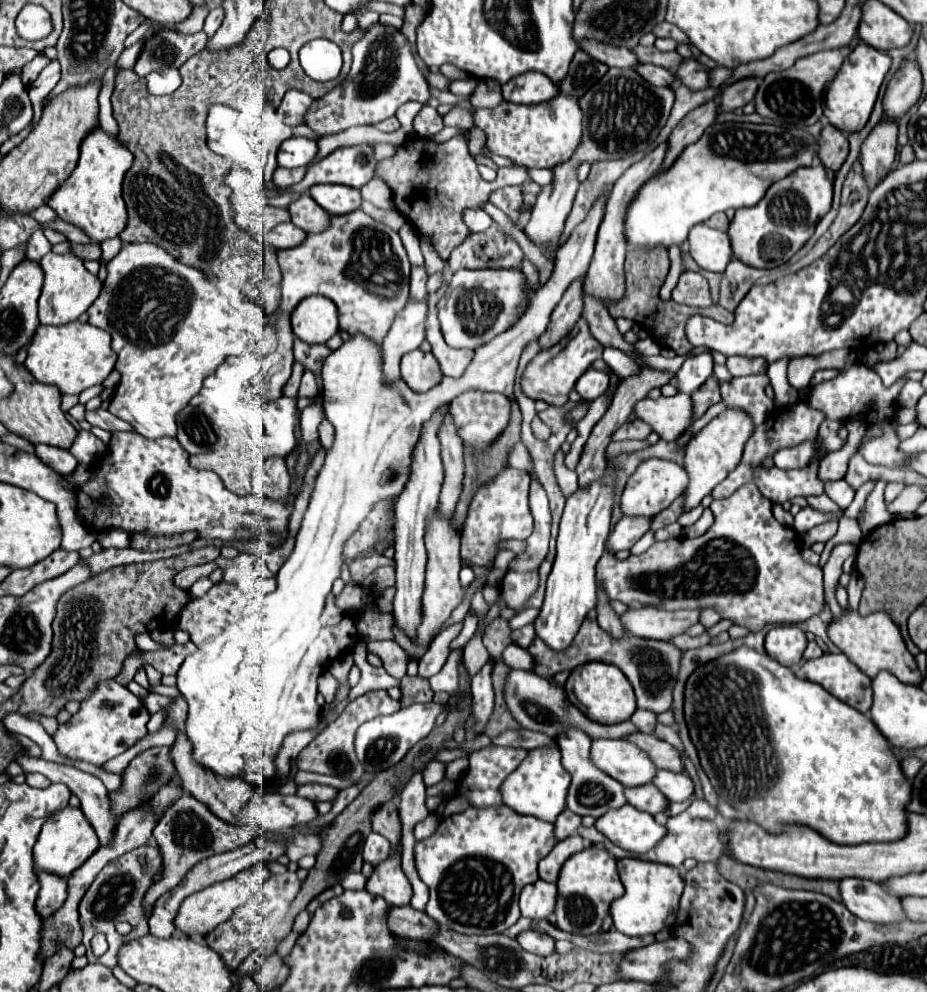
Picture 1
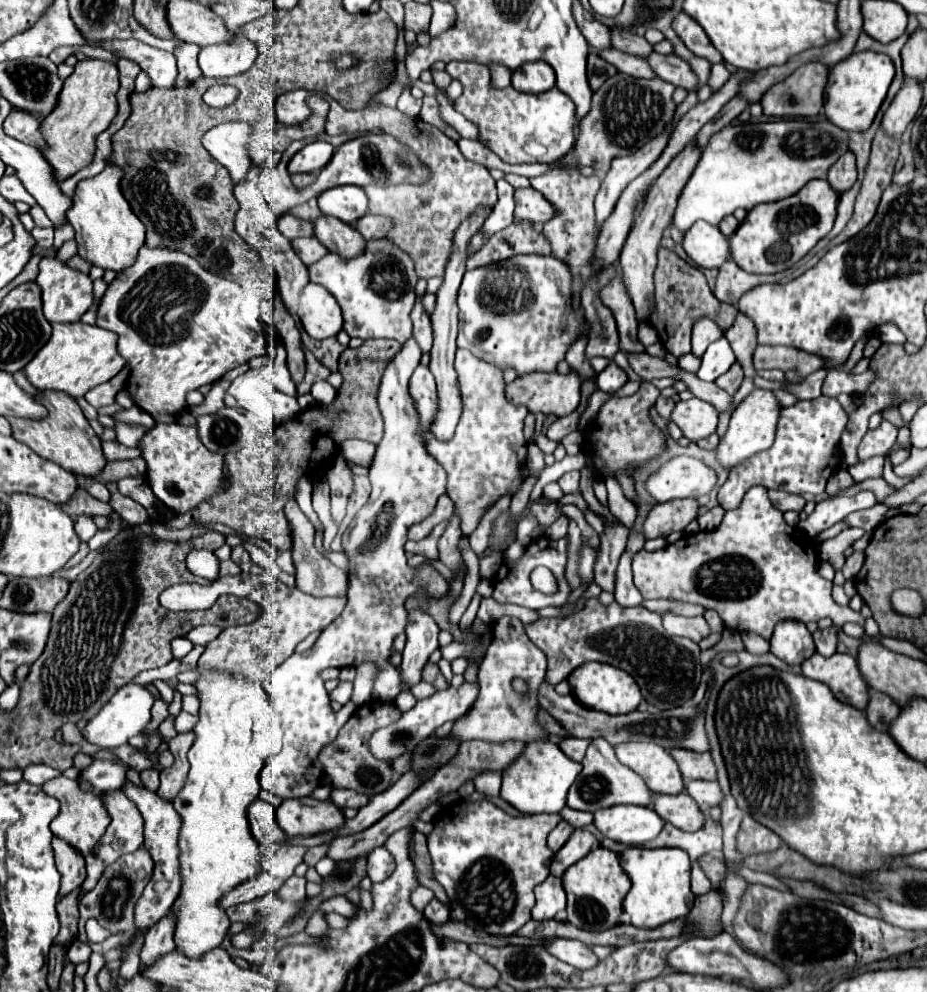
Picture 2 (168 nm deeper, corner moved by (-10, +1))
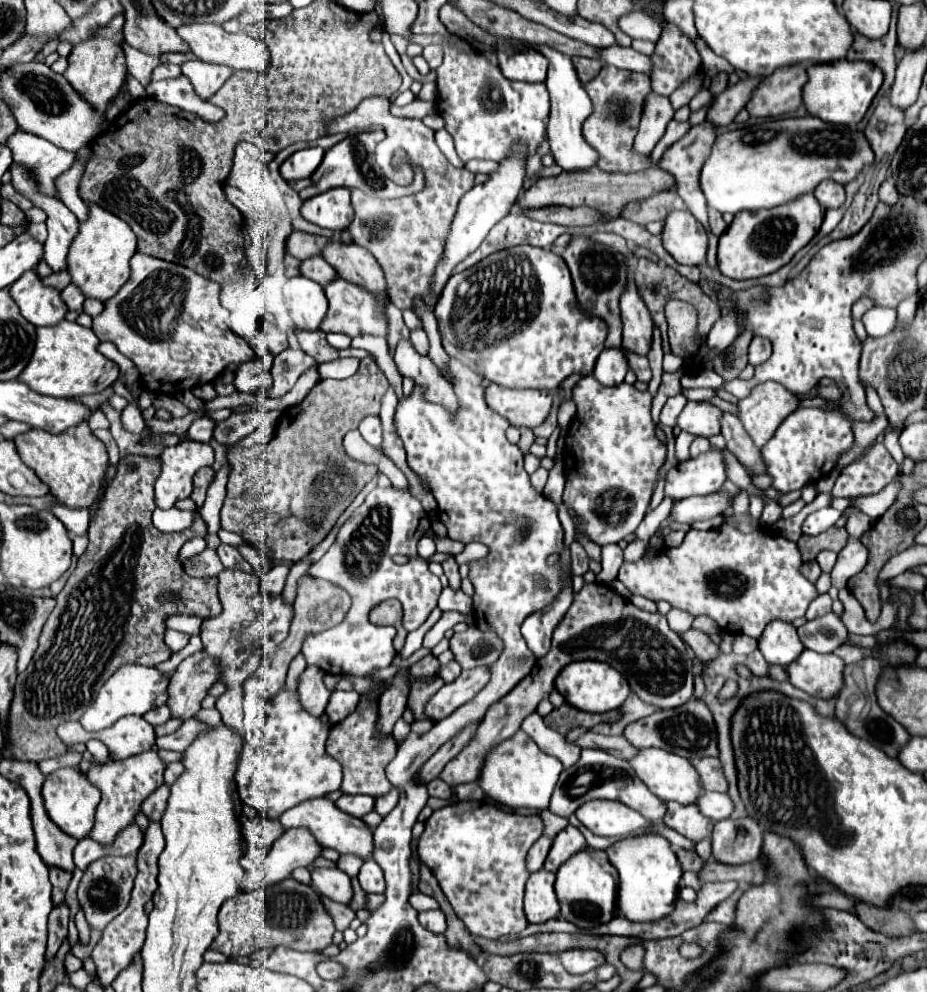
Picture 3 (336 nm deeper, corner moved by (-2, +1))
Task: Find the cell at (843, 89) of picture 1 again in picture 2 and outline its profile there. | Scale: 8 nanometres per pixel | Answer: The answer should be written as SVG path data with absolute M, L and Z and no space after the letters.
M875 51L853 53L851 57L833 65L827 81L827 89L825 89L827 119L845 131L867 131L887 95L893 75L895 75L895 69L891 65L891 59Z

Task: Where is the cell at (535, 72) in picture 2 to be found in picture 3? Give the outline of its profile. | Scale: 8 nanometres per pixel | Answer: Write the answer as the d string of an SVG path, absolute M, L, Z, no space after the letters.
M501 47L497 51L499 69L511 81L539 83L547 77L547 57L535 53L535 49L509 49Z

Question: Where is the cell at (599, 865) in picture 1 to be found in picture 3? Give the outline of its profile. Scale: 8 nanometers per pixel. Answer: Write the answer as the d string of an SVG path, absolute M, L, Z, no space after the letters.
M585 847L567 865L557 871L555 893L561 905L561 915L579 929L595 929L615 917L617 909L617 869L609 865L605 851Z

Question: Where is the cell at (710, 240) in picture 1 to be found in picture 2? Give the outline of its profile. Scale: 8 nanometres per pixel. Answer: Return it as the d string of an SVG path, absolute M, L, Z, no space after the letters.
M697 221L685 233L683 249L703 269L719 269L731 255L729 239L719 233L719 227L707 221Z

